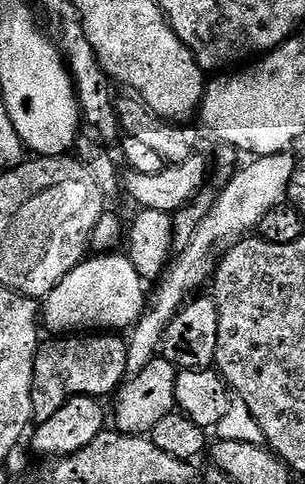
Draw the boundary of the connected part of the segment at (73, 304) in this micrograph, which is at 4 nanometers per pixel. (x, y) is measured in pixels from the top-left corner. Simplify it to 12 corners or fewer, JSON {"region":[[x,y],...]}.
{"region":[[128,254],[71,269],[43,300],[57,337],[121,333],[147,302]]}

